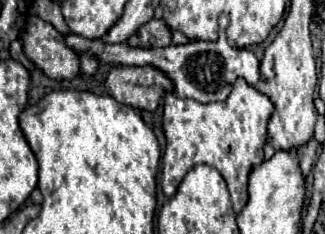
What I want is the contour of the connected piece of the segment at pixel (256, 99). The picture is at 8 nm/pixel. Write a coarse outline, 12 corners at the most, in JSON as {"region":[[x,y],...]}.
{"region":[[236,81],[222,103],[166,93],[161,187],[194,165],[228,183],[234,213],[264,161],[272,101]]}

